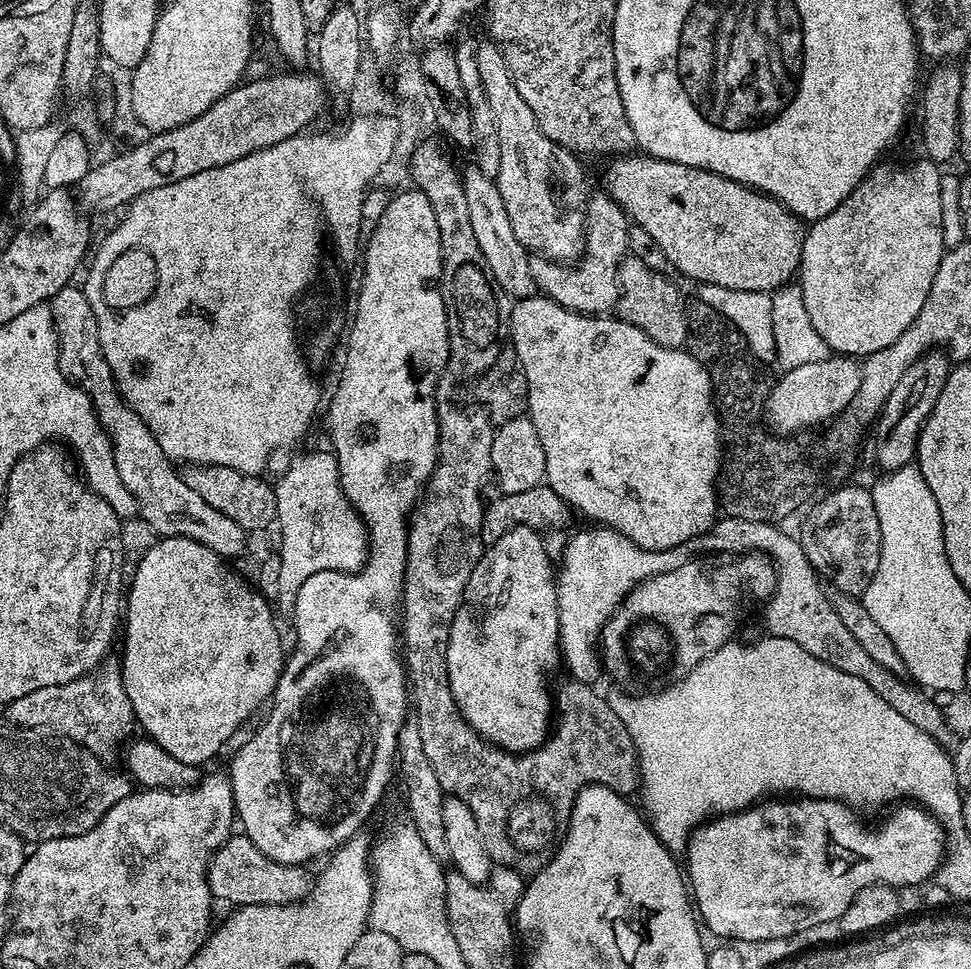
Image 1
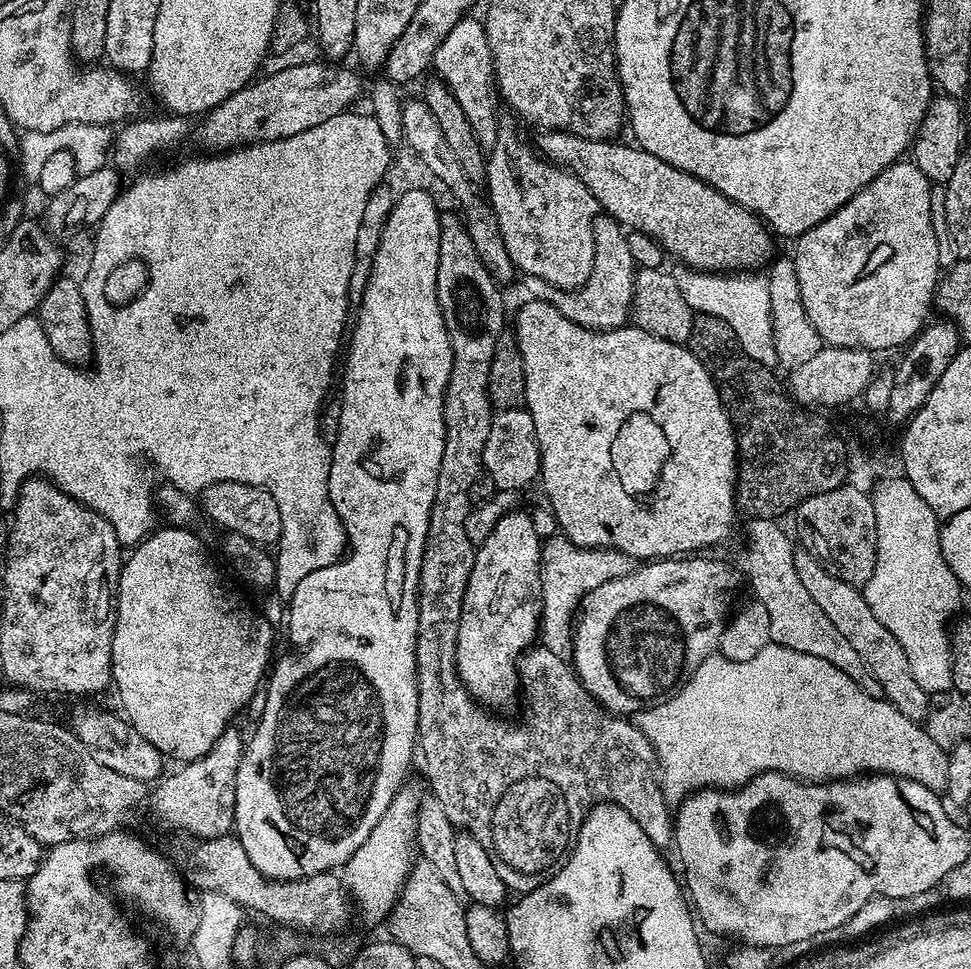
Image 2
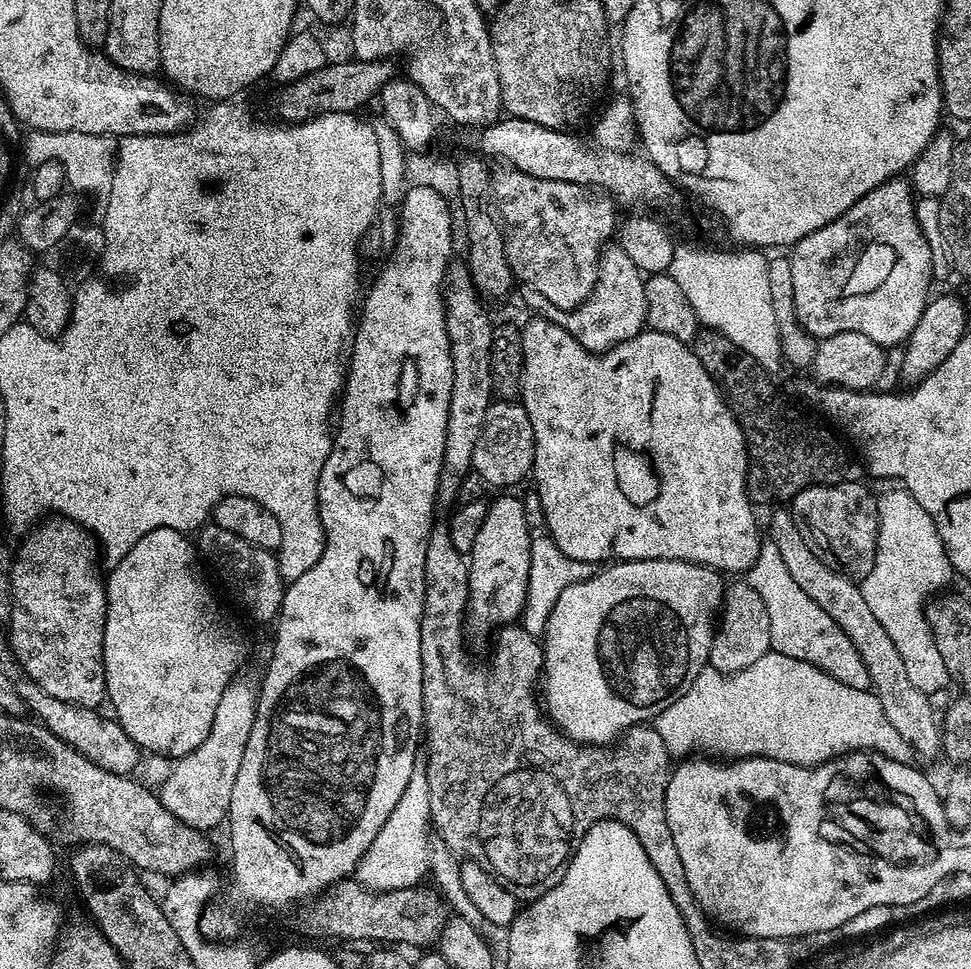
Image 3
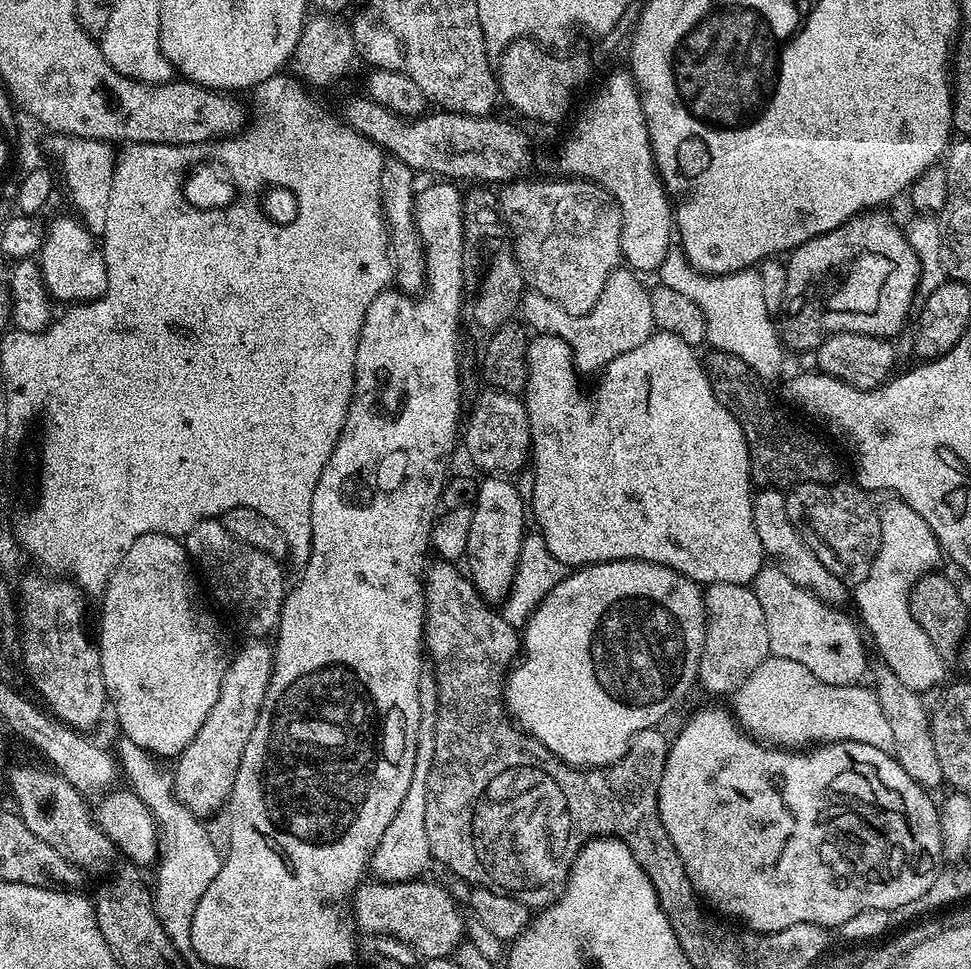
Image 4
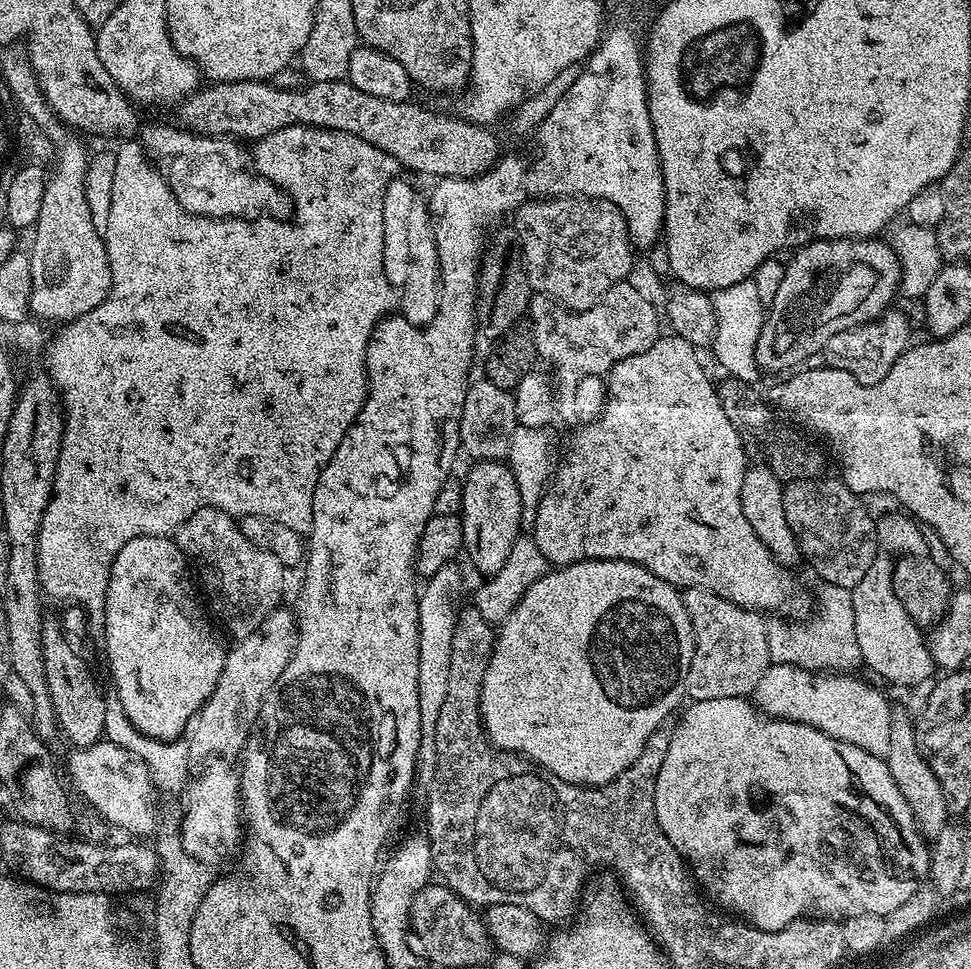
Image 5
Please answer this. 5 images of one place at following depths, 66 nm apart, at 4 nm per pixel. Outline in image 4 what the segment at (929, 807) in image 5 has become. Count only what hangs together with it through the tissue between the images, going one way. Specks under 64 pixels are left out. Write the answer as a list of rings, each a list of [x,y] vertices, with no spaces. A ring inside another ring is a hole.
[[[876,662],[873,666],[870,684],[882,706],[886,726],[890,726],[890,748],[902,770],[906,770],[906,774],[925,790],[941,787],[944,784],[944,775],[942,766],[938,766],[938,754],[934,754],[930,712],[927,707],[924,709],[924,704],[920,701],[923,699],[917,692],[910,690],[910,686],[902,686],[898,676],[883,662]]]

